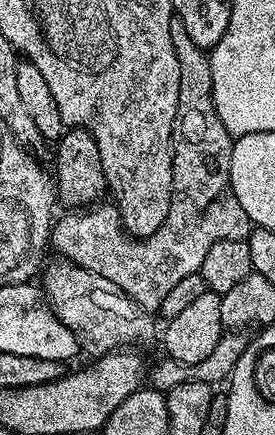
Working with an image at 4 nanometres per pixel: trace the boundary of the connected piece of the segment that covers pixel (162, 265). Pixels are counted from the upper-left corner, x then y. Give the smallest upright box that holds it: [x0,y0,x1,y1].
[50,20,253,311]

